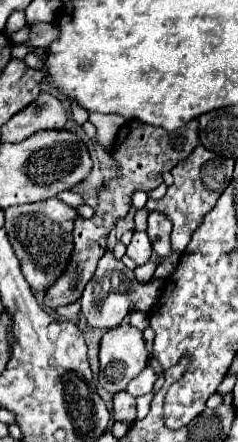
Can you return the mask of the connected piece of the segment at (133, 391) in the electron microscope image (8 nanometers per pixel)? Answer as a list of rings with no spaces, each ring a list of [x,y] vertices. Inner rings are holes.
[[[148,365],[138,377],[134,377],[130,383],[128,383],[128,387],[126,387],[126,391],[130,393],[130,395],[134,395],[134,397],[140,397],[140,395],[146,395],[146,393],[150,393],[152,391],[152,387],[154,387],[154,383],[156,383],[156,373],[154,373],[154,369]]]

